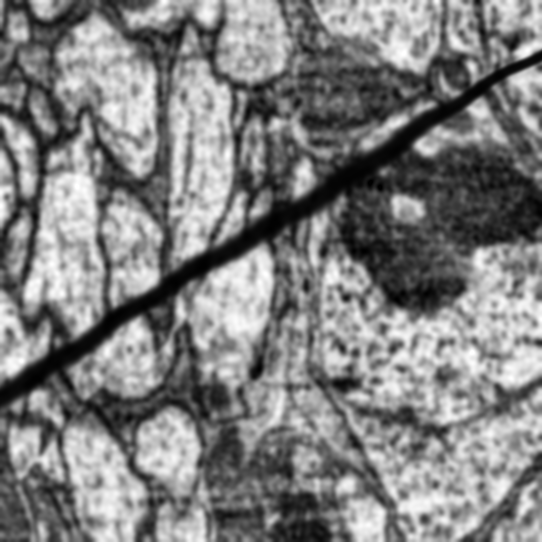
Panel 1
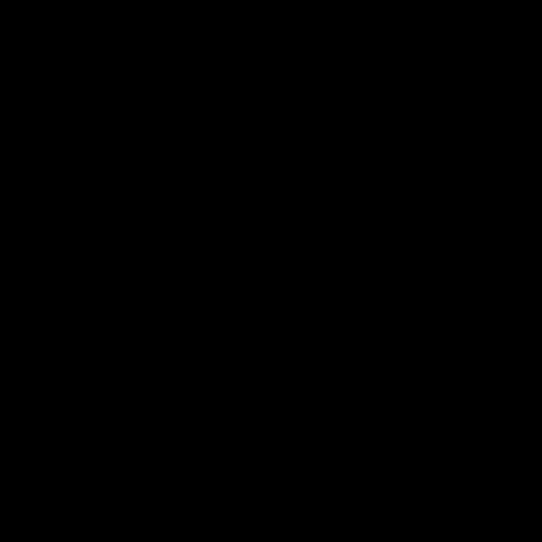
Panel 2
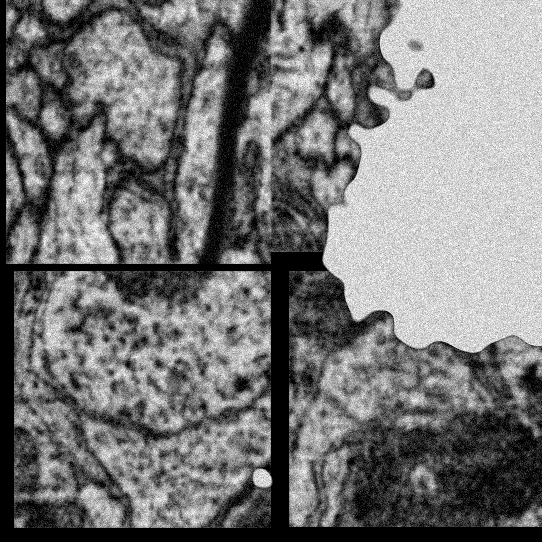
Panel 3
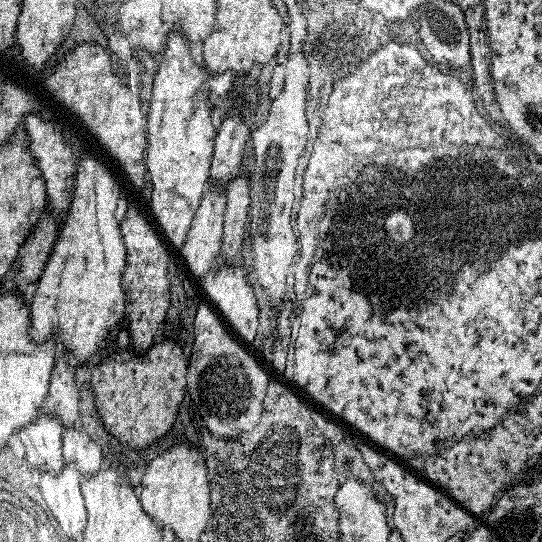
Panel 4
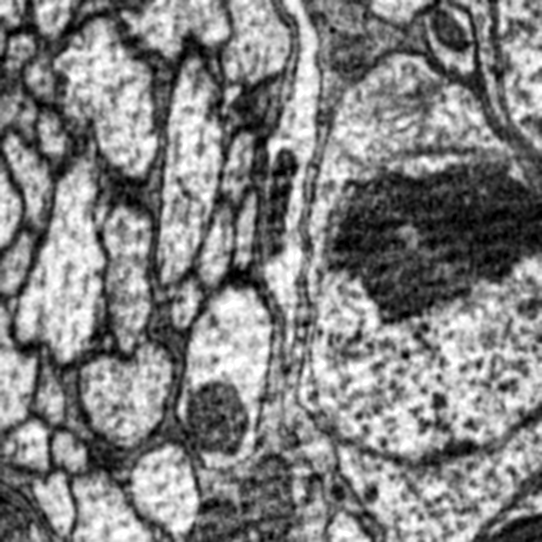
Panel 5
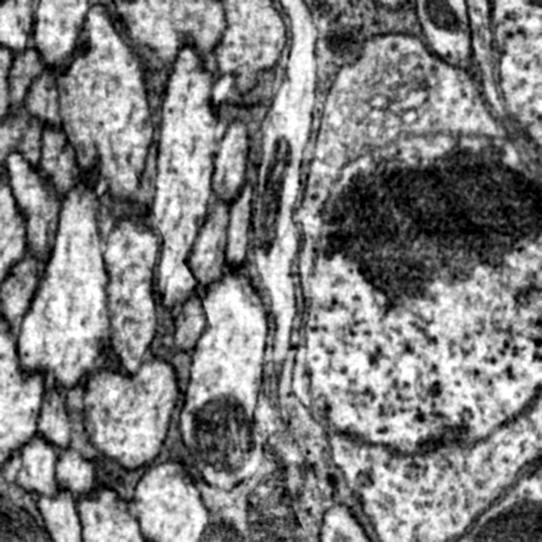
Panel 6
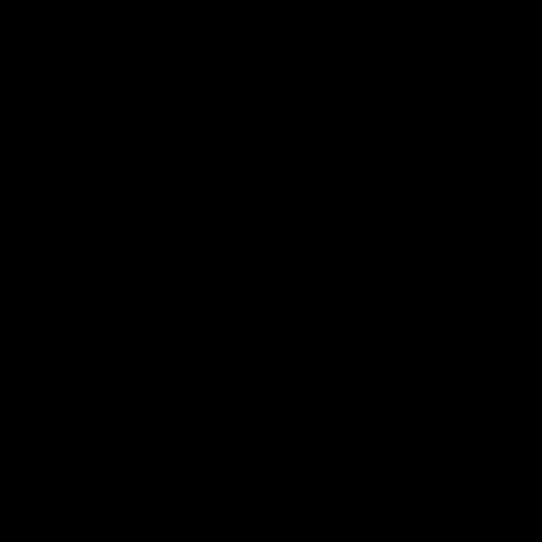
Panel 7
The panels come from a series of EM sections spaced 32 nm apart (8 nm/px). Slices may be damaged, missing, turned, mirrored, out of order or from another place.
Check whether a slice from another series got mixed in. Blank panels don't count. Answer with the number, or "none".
none

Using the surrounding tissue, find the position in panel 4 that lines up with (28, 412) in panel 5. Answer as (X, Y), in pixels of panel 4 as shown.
(40, 418)

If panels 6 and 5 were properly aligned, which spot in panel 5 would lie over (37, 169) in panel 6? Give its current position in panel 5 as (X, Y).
(32, 156)

